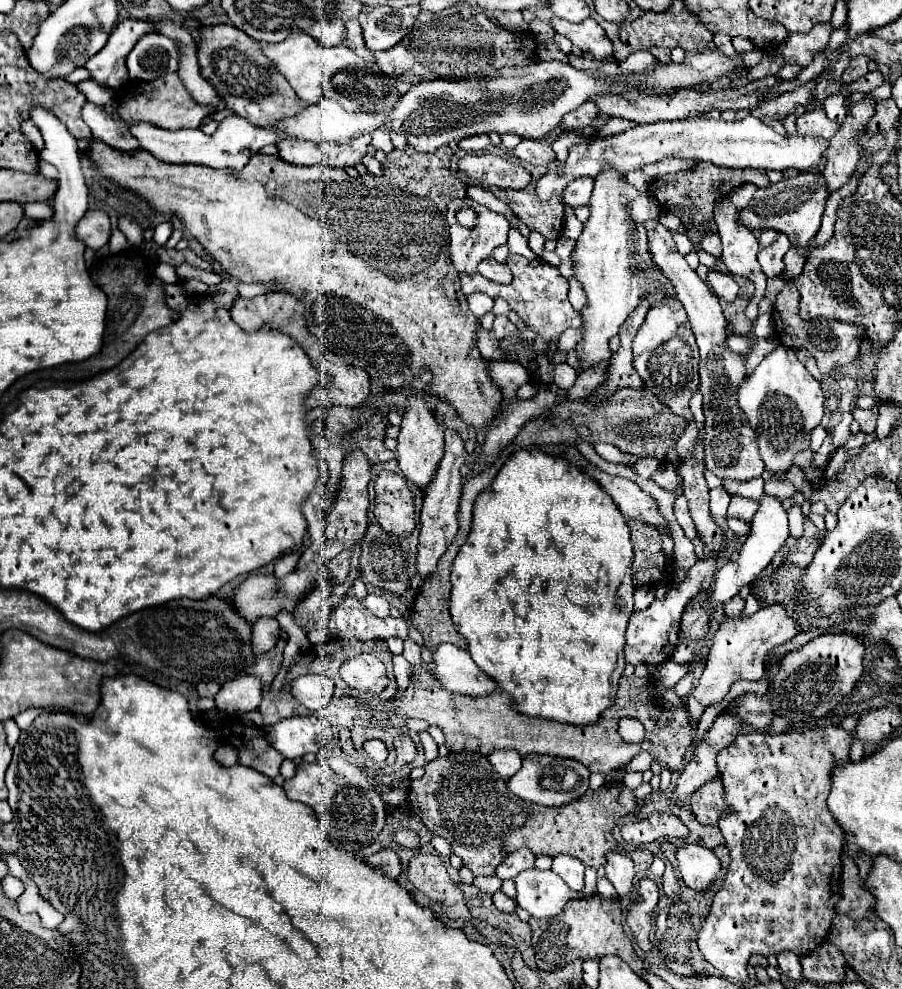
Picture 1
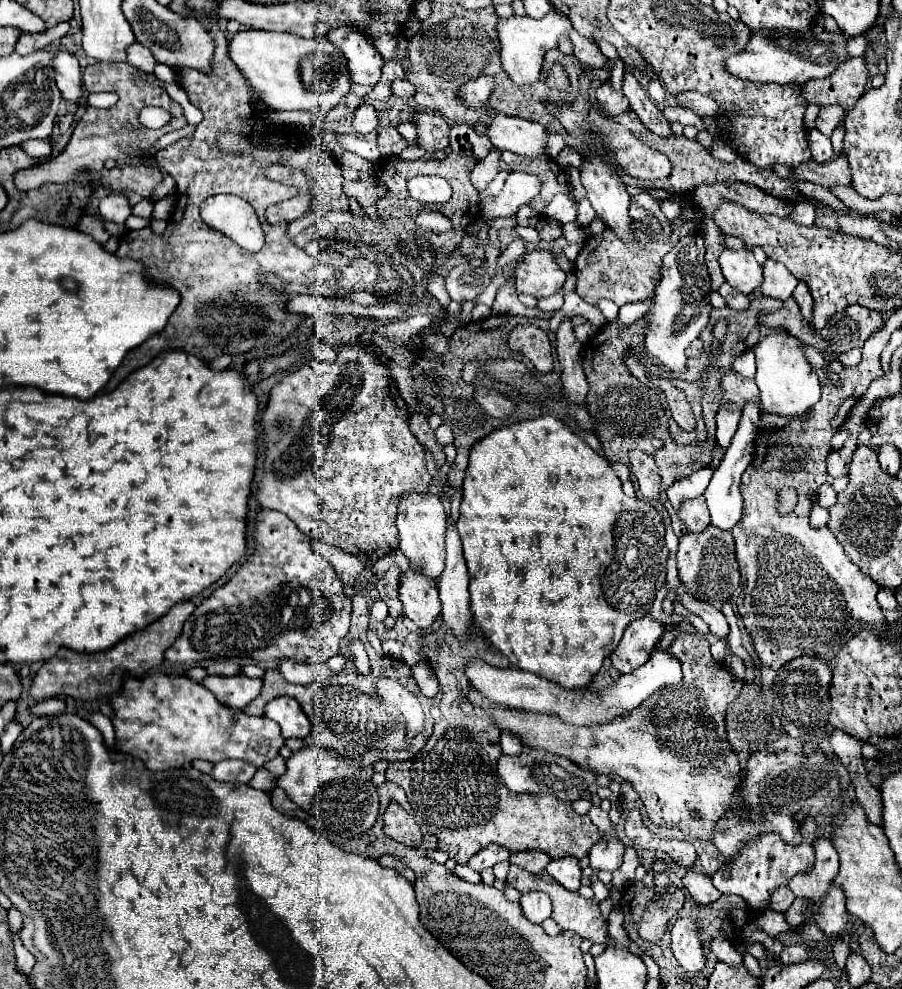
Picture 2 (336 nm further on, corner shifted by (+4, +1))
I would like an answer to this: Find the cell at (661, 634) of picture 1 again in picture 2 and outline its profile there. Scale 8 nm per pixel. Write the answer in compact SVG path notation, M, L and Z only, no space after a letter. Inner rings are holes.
M645 615L627 625L623 639L619 641L617 649L611 653L613 667L619 673L631 673L633 669L645 665L647 659L651 659L651 651L659 643L663 631L665 625L653 619L651 615Z

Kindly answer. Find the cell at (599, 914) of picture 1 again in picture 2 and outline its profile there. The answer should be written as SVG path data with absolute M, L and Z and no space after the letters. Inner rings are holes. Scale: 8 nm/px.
M511 865L507 881L509 881L515 889L519 889L521 893L523 893L523 891L529 891L529 889L539 889L539 891L549 893L549 897L551 897L551 901L553 901L551 919L553 919L563 931L573 931L573 933L577 933L581 939L591 939L593 943L603 943L603 945L609 943L607 921L601 917L601 911L599 911L599 905L597 905L595 899L585 899L585 897L581 897L579 893L573 893L573 891L563 889L563 885L559 885L559 883L557 883L553 877L549 877L547 873L533 875L533 873L527 873L525 869L517 867L517 865Z

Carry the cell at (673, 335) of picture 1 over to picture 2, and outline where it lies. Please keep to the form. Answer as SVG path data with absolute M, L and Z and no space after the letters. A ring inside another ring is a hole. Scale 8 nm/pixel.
M699 233L681 237L677 245L663 257L661 267L661 281L655 287L651 297L651 307L645 313L645 351L663 363L669 371L683 373L687 369L687 355L685 349L699 333L707 327L709 315L713 311L709 293L711 281L705 267L705 247Z

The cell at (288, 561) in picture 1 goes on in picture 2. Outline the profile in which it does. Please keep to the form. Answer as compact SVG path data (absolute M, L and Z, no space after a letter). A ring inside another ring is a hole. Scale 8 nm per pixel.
M347 345L341 347L337 353L335 363L327 363L327 361L307 361L305 365L297 367L295 371L287 373L285 379L281 383L277 383L271 389L271 399L269 405L263 413L263 431L265 431L265 445L267 445L267 459L265 459L265 475L259 483L259 503L265 509L275 509L285 513L299 531L303 531L305 535L309 535L311 539L319 539L325 541L329 545L335 545L347 553L357 555L365 565L373 565L377 559L381 559L383 555L395 551L399 547L399 535L397 535L397 527L395 527L395 515L397 515L397 505L399 505L399 495L401 493L411 493L417 487L429 491L431 485L431 475L425 469L425 461L423 461L423 447L421 443L413 437L413 433L409 431L409 411L405 401L399 397L397 385L389 375L389 369L385 365L381 365L381 361L377 361L377 357L371 357L365 349L355 347L355 345Z

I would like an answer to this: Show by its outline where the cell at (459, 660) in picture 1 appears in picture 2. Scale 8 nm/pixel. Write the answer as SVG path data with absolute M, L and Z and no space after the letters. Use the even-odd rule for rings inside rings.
M655 649L655 653L651 653L651 659L647 661L647 665L643 665L627 675L621 675L613 687L603 689L603 691L589 691L589 689L565 691L559 685L555 685L543 677L537 677L535 673L521 671L521 669L497 669L479 659L471 659L465 665L465 675L473 689L477 689L483 697L491 699L497 705L511 707L511 709L523 709L523 711L555 713L571 725L591 725L591 723L609 721L615 715L633 711L655 691L669 687L669 685L679 685L683 673L681 673L681 661L675 655L671 655L667 649Z

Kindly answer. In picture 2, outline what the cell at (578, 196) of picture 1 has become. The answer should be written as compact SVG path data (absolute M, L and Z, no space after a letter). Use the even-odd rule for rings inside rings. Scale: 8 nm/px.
M559 193L547 205L545 215L559 223L575 223L577 221L577 201L569 193Z

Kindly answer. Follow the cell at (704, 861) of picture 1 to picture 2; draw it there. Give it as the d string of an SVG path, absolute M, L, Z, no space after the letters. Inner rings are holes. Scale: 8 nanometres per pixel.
M687 871L683 877L683 885L697 905L709 905L721 897L721 893L711 883L711 877L705 873Z

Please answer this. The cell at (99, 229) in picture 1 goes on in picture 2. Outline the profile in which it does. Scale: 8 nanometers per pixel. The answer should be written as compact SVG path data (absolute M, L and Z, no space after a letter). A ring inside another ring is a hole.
M107 195L99 203L99 213L107 221L125 223L125 219L131 215L131 205L125 195Z

